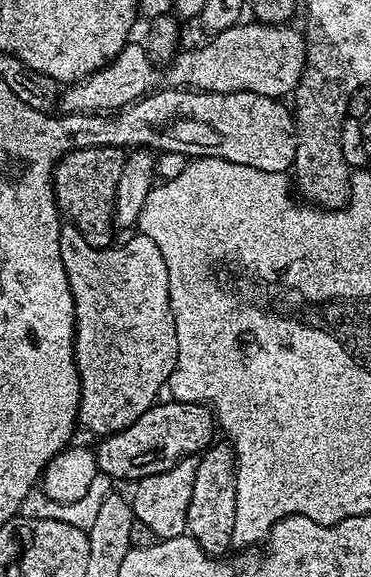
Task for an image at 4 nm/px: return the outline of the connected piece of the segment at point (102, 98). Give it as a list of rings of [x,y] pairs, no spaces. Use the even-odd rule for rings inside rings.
[[[143,45],[124,46],[120,55],[112,62],[107,62],[101,70],[95,70],[86,78],[73,82],[59,95],[59,109],[64,109],[68,116],[85,112],[115,112],[132,105],[153,89],[152,80],[156,74],[153,59]]]

